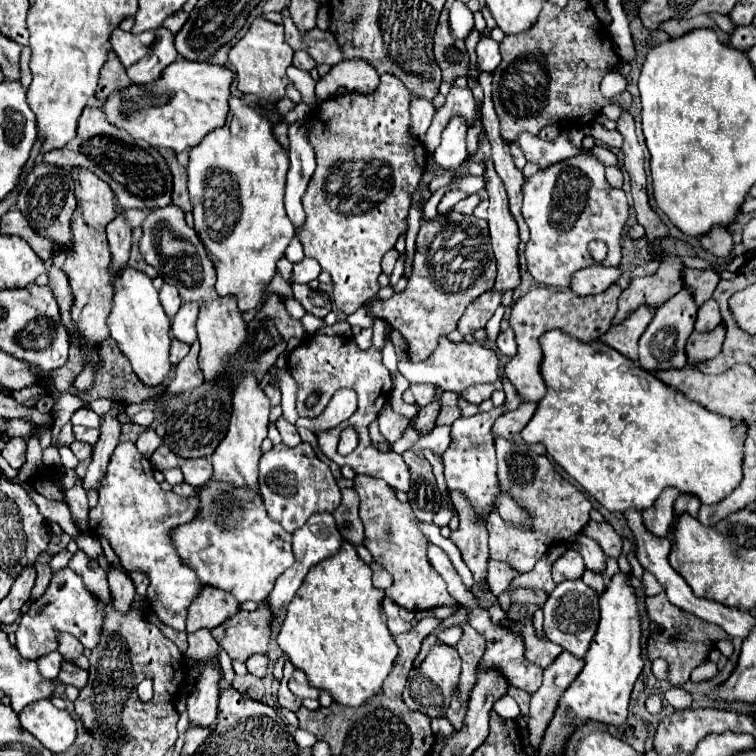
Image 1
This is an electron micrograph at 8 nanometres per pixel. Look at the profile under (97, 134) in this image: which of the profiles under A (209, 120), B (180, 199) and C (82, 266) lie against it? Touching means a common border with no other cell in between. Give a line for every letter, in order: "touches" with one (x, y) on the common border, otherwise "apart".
A: touches (125, 130)
B: touches (170, 173)
C: touches (100, 179)

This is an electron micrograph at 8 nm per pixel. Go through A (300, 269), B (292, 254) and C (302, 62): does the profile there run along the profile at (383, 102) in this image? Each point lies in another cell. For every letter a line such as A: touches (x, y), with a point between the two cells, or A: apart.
A: touches (315, 260)
B: touches (301, 245)
C: apart

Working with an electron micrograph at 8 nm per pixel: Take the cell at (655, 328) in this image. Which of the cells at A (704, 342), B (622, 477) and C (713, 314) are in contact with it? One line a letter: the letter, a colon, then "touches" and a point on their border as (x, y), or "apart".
A: touches (686, 350)
B: touches (644, 369)
C: touches (696, 317)

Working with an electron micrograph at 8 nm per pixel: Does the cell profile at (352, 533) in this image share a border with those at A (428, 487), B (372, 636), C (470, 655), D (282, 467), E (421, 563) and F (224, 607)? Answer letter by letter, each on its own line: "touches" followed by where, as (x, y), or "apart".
A: apart
B: touches (350, 542)
C: apart
D: touches (340, 503)
E: touches (359, 515)
F: apart

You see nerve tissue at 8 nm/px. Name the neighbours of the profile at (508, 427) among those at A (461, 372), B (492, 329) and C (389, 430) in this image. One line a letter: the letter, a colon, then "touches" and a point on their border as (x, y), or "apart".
A: apart
B: apart
C: apart

